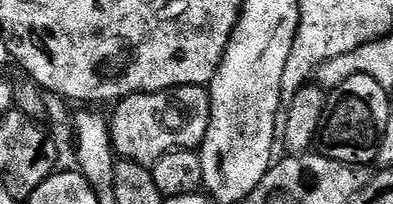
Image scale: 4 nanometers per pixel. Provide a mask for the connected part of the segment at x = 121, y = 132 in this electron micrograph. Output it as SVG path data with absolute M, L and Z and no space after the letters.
M193 84L183 88L169 88L163 92L141 92L125 96L113 105L114 116L110 121L110 145L114 148L115 157L131 160L137 164L152 166L161 156L169 152L179 152L185 148L201 149L204 138L208 134L210 121L210 93L205 87Z

